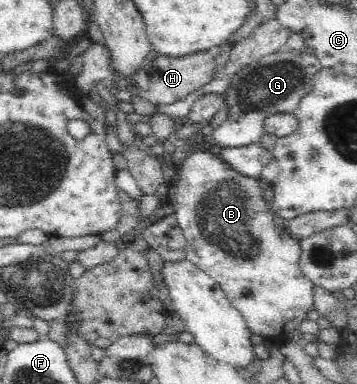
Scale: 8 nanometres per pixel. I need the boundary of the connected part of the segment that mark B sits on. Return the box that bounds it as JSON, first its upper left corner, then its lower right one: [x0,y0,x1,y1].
[172,147,315,340]

